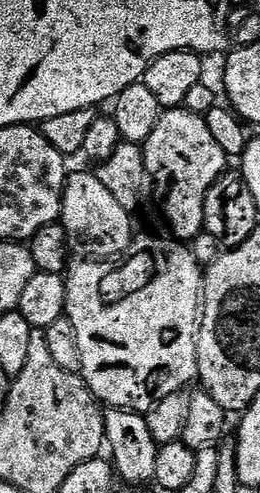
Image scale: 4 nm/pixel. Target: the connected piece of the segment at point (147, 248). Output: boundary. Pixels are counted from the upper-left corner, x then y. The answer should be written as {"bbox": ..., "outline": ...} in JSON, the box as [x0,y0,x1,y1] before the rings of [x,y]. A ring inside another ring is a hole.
{"bbox":[65,237,201,409],"outline":[[[139,237],[128,247],[124,265],[111,259],[79,259],[65,274],[66,316],[77,331],[79,369],[95,400],[112,409],[152,409],[161,399],[186,390],[199,372],[195,338],[201,316],[201,266],[186,244]]]}

